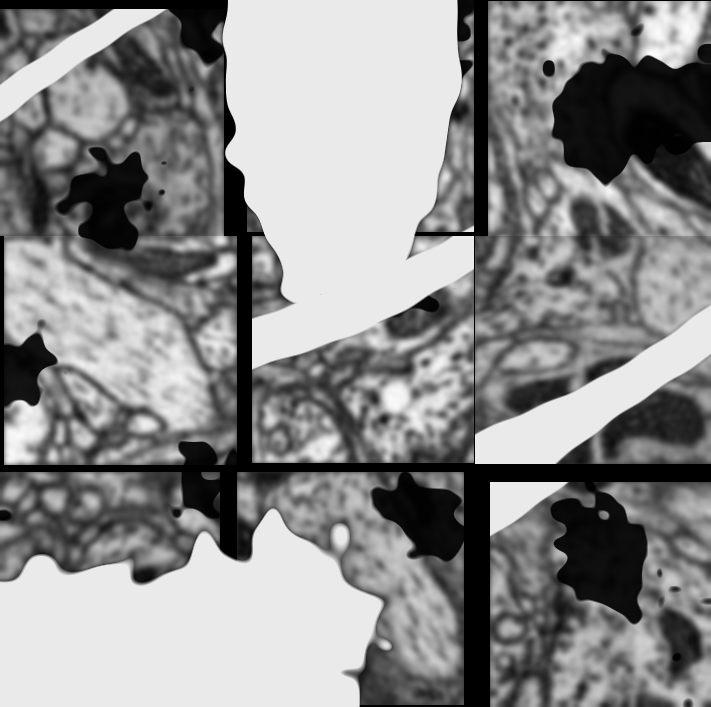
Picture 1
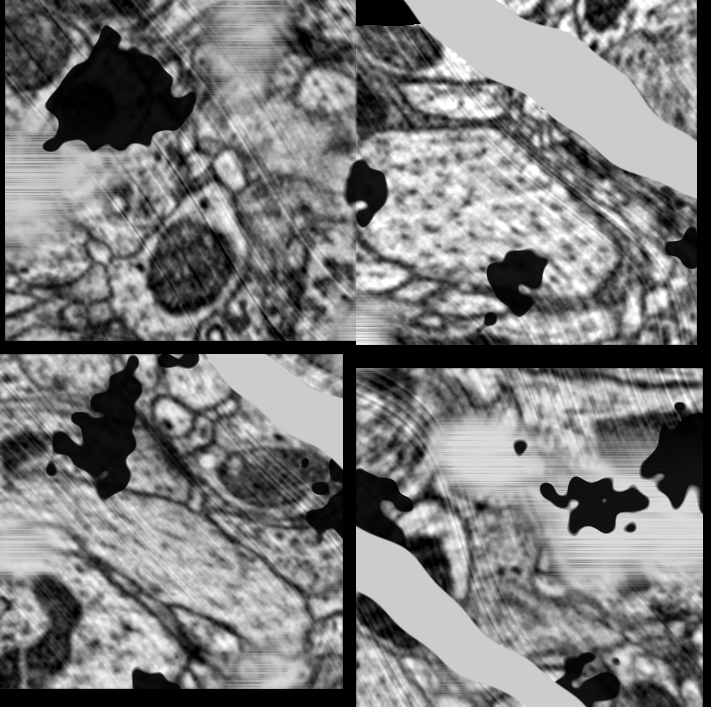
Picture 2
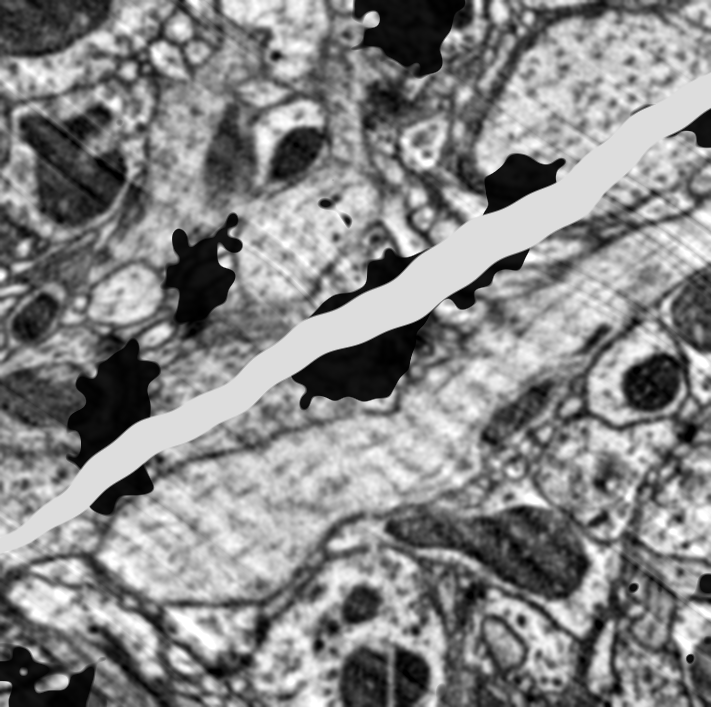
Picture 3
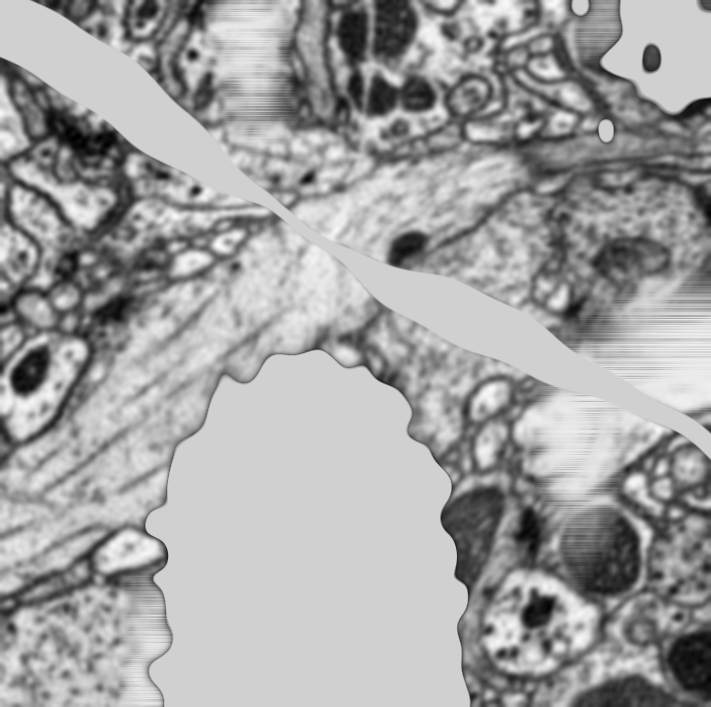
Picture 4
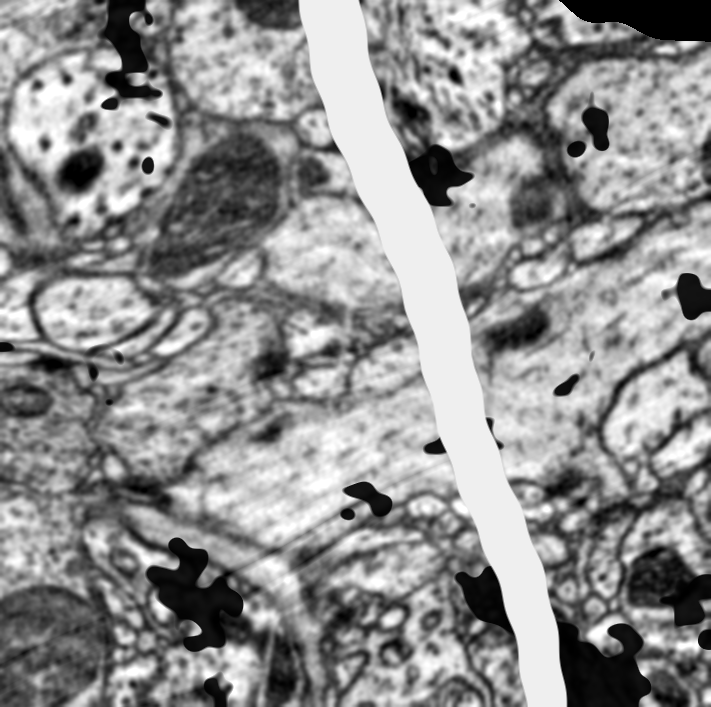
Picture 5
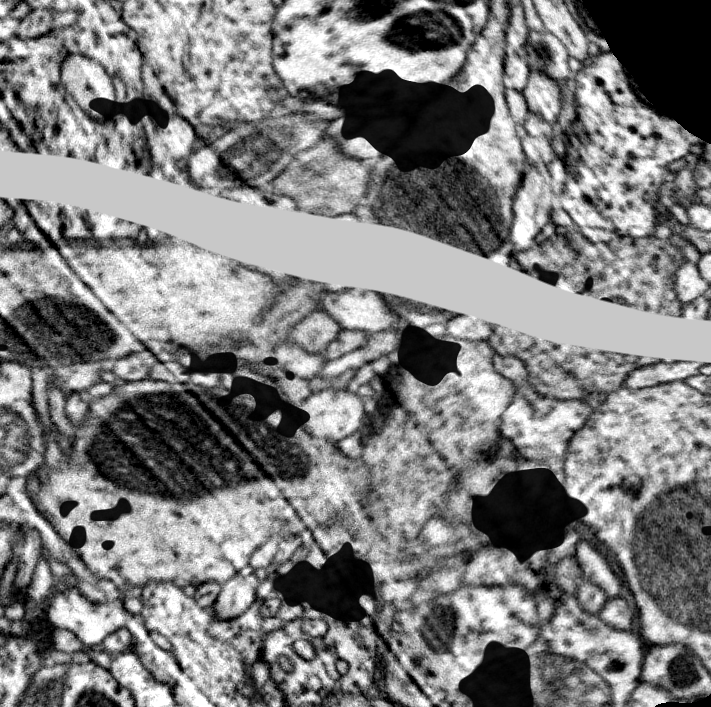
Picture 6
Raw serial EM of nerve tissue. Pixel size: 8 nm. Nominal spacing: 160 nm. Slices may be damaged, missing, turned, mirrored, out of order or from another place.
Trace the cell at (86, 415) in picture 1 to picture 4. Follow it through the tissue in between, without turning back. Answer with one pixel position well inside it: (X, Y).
(499, 128)

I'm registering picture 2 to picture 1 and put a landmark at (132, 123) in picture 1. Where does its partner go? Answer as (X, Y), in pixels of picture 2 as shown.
(244, 406)

